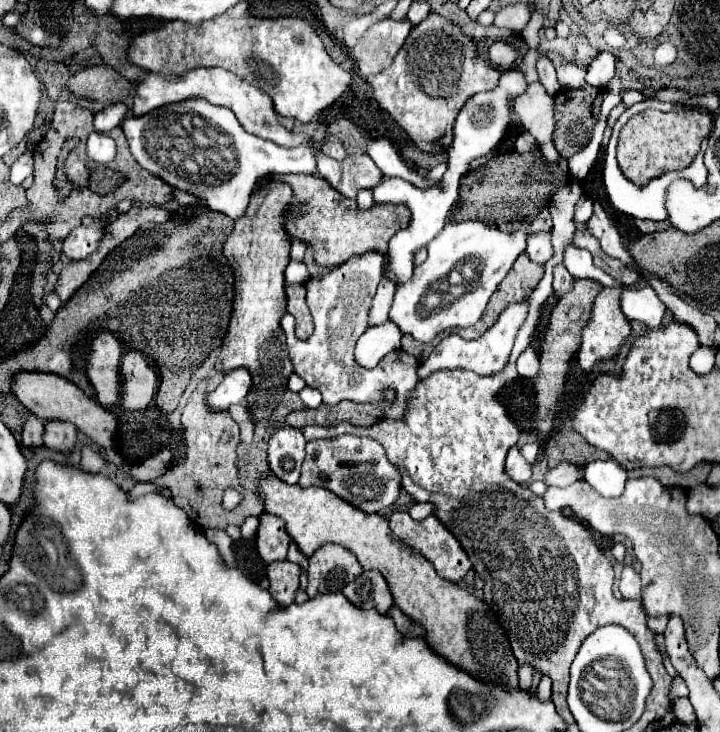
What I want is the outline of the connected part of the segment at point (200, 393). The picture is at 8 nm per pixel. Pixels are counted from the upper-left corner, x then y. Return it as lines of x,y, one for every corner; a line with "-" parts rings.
201,381
199,387
193,391
191,399
187,399
181,415
181,425
185,431
187,451
185,459
179,463
173,463
171,469
157,479
155,483
169,487
173,497
179,497
179,507
187,511
193,523
197,523
203,529
225,529
227,525
241,525
245,517
249,515
261,515
263,503
259,507
235,507
225,509
223,507
223,493
229,487
237,487
237,445
239,445
239,425
231,419
227,411
207,411
207,381

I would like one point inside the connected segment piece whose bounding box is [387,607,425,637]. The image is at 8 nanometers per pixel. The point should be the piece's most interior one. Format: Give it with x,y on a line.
407,628

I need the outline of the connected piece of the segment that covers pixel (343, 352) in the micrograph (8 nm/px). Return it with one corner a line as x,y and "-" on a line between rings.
367,251
331,269
321,279
311,279
305,287
307,287
307,305
315,321
313,335
309,339
297,339
295,319
289,319
289,317
281,319
281,327
287,337
289,357
295,365
295,373
301,375
309,387
321,391
323,403
337,405
339,401
347,399
353,403
371,403
375,407
383,407
379,393
385,387
393,387
397,391
399,401
393,405
393,409
383,411
383,419
403,419
409,407
409,395
415,391
419,383
419,377
417,377
419,361
407,353
389,353
379,361
377,367
367,369
367,367
361,367
353,355
357,339
369,327
367,325
369,309
371,309
375,289
383,277
383,265
385,265
383,253

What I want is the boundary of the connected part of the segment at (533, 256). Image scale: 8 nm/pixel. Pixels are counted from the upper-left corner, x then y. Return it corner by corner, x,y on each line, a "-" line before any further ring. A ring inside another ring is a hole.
539,233
539,235
533,235
529,241
527,241
527,249
525,249
527,257
539,265
545,265
551,257
553,257
553,247
551,247
551,237
549,233

